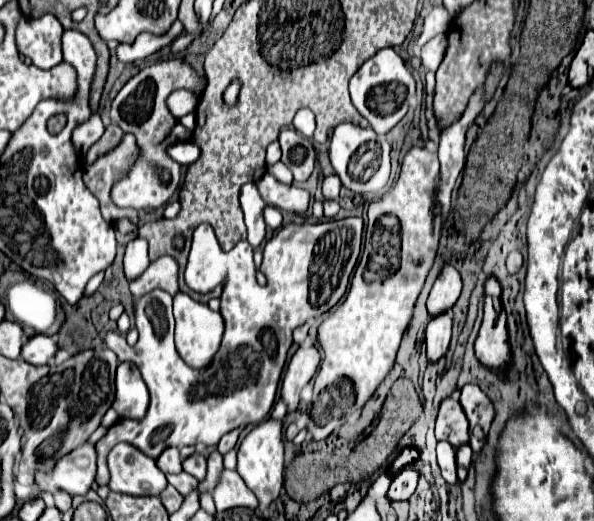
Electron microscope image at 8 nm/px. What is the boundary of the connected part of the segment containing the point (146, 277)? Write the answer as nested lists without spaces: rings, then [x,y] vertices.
[[[161,256],[131,282],[133,298],[141,298],[155,289],[166,289],[172,296],[179,292],[179,264],[173,256]]]

